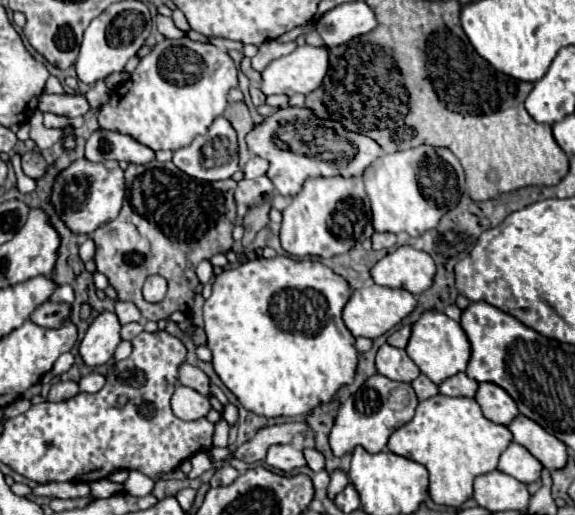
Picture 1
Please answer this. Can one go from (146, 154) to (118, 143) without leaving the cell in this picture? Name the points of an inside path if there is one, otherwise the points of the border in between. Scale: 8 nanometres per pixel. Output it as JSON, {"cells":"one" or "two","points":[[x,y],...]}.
{"cells":"one","points":[[130,149]]}

